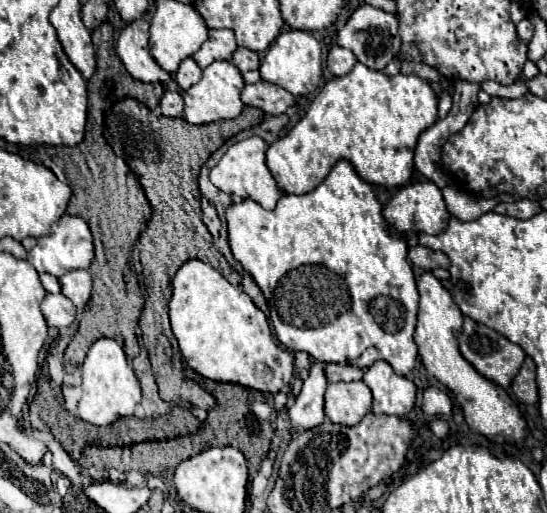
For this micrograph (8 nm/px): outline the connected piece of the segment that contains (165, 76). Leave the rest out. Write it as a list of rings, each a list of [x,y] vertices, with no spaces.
[[[145,18],[129,22],[117,38],[117,56],[121,58],[127,72],[141,82],[163,82],[171,80],[171,74],[161,70],[149,54],[149,22]]]

